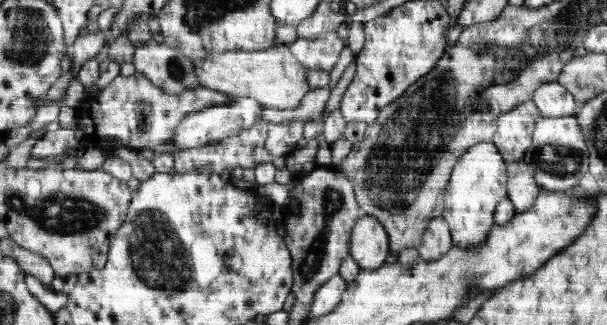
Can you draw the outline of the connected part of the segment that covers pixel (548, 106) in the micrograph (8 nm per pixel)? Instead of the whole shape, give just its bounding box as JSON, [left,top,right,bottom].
[532,81,576,117]

